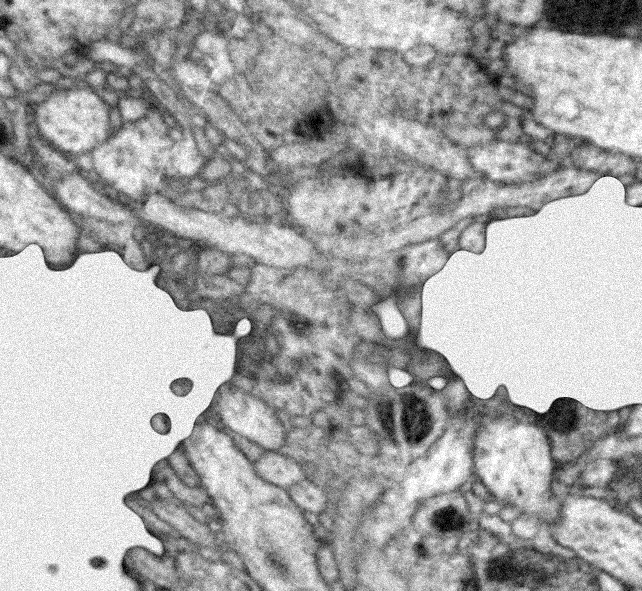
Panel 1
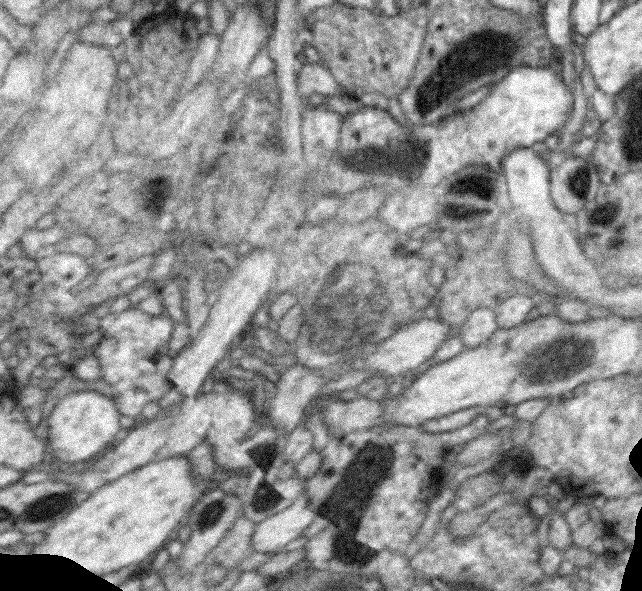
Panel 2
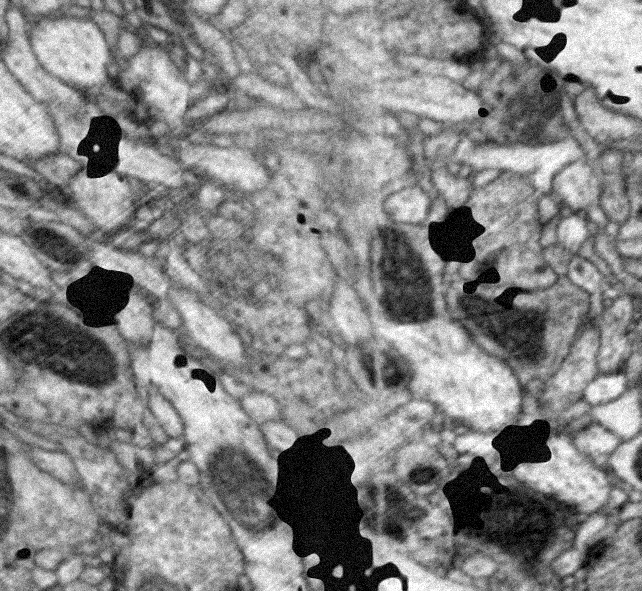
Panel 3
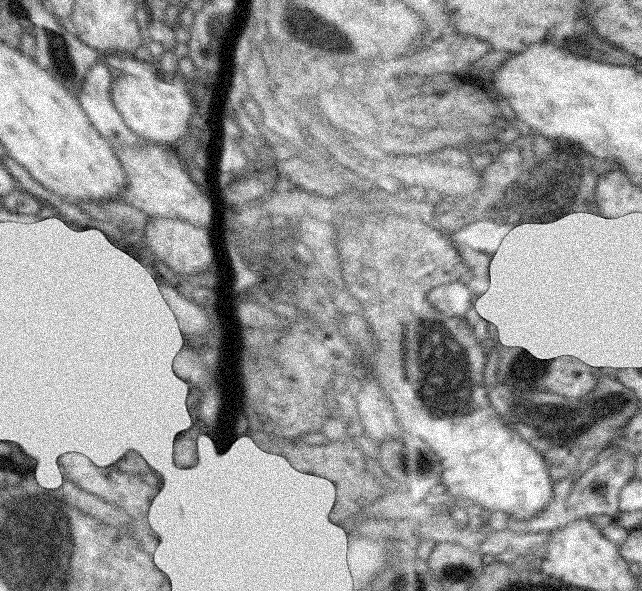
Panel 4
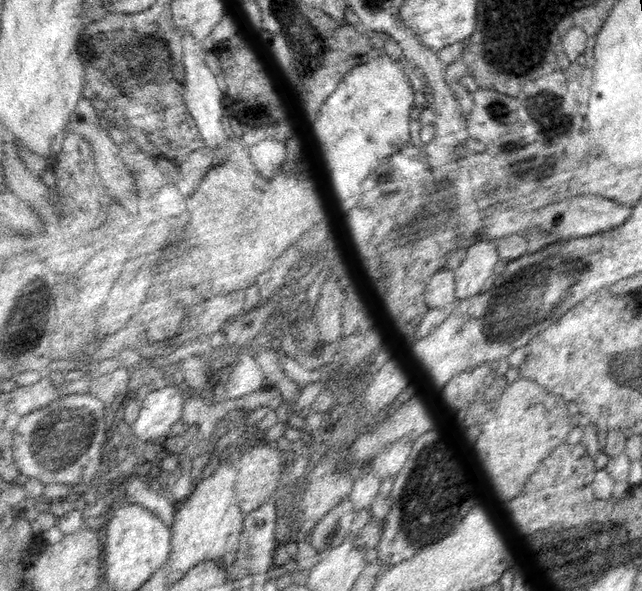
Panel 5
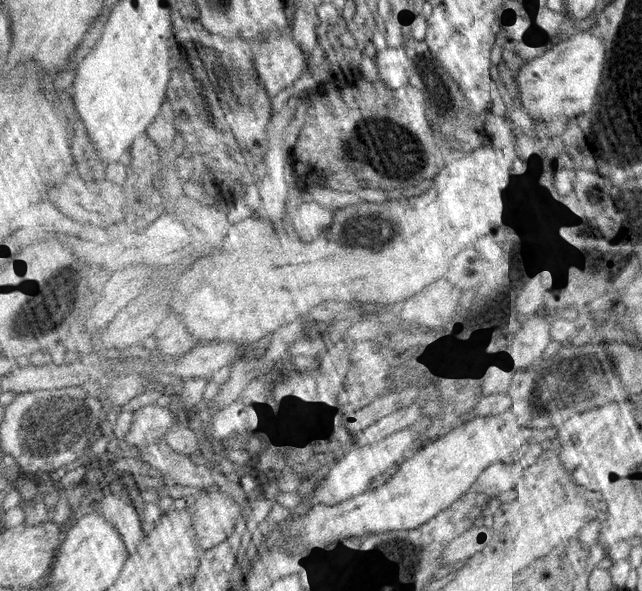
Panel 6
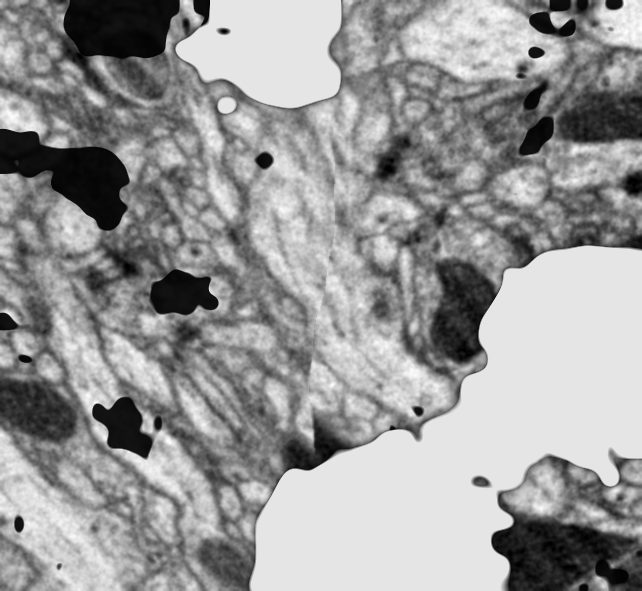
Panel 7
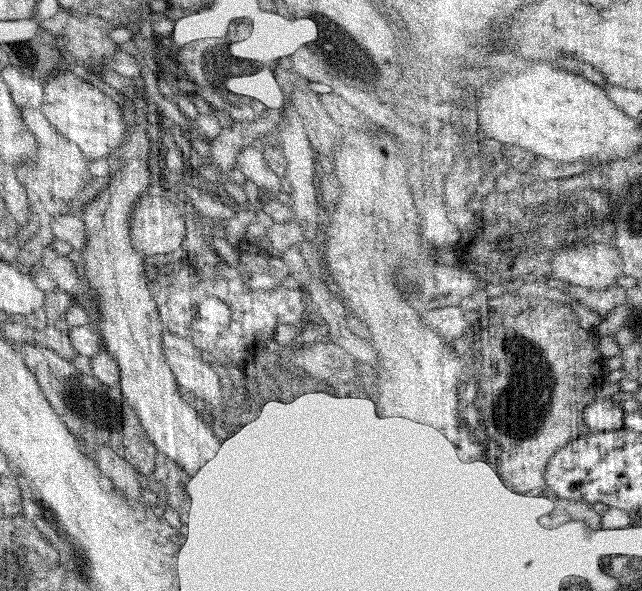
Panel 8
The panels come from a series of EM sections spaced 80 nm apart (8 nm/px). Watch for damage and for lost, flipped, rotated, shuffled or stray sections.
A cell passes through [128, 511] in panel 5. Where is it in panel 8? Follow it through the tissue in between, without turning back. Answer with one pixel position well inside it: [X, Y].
[85, 114]

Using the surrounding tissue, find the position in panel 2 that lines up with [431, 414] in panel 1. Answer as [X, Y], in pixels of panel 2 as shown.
[471, 168]

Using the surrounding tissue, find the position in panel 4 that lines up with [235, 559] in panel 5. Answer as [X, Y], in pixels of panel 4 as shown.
[102, 199]

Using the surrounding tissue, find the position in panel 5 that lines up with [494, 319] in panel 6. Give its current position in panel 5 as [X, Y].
[424, 229]

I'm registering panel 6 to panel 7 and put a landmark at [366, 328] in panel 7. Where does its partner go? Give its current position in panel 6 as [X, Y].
[385, 249]

